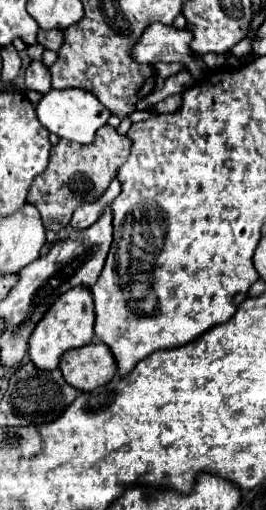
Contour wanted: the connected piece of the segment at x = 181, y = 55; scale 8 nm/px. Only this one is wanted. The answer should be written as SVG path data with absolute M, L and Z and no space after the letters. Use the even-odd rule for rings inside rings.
M153 23L149 25L141 39L133 45L131 57L141 65L163 63L181 63L195 81L203 81L207 73L207 65L201 57L197 57L191 47L191 33L187 29L175 29L171 25Z

